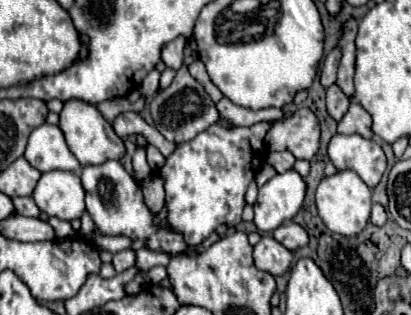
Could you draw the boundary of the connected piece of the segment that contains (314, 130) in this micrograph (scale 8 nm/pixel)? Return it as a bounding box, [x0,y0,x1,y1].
[266,108,320,160]

